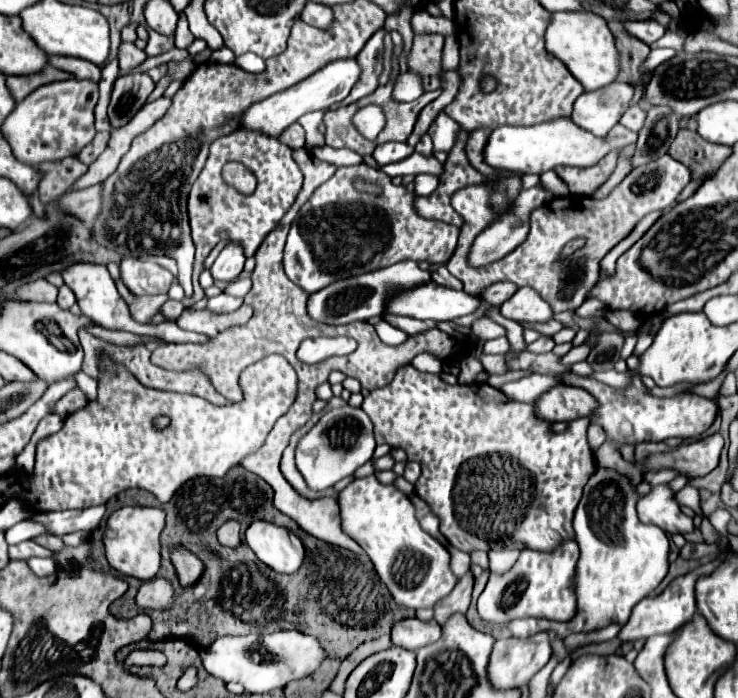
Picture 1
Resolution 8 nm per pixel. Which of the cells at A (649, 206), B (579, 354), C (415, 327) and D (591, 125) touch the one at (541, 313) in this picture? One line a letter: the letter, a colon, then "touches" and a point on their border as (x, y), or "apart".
A: touches (540, 296)
B: apart
C: apart
D: apart

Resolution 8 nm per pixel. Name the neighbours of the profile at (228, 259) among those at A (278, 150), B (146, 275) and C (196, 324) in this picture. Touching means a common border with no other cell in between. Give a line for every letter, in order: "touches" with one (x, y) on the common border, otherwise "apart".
A: touches (242, 247)
B: apart
C: apart

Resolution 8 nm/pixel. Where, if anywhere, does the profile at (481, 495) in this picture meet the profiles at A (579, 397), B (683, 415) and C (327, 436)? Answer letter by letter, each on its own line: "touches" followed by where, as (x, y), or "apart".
A: touches (539, 416)
B: touches (595, 459)
C: touches (371, 423)

